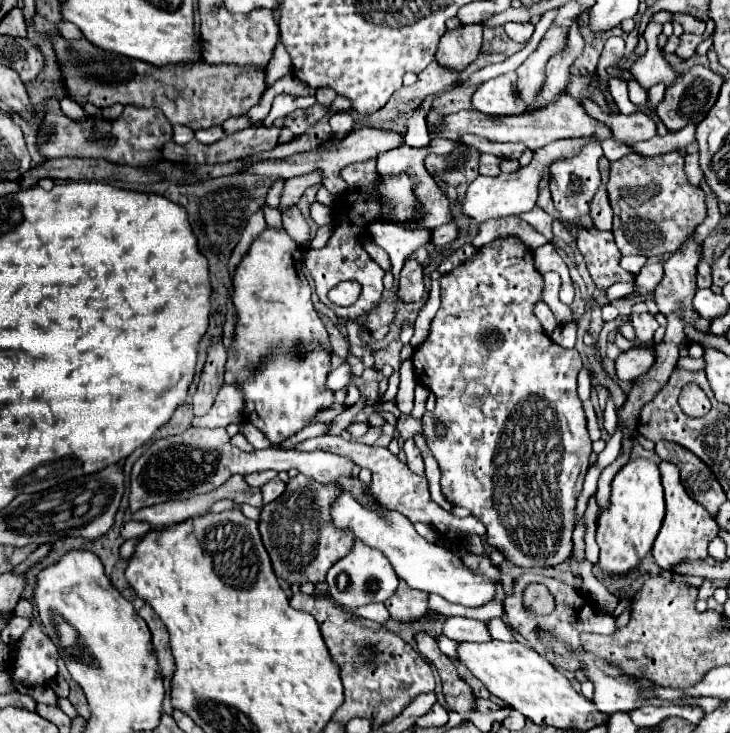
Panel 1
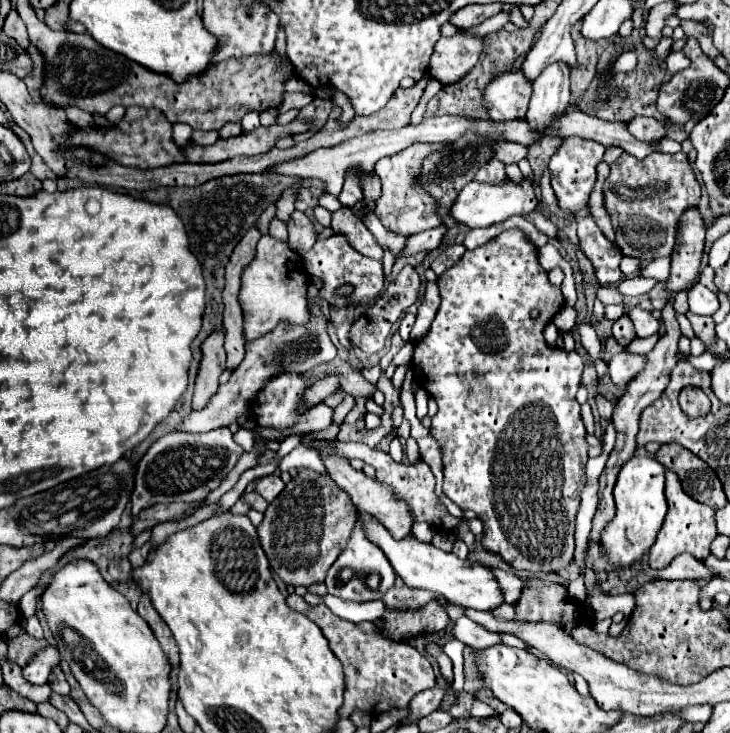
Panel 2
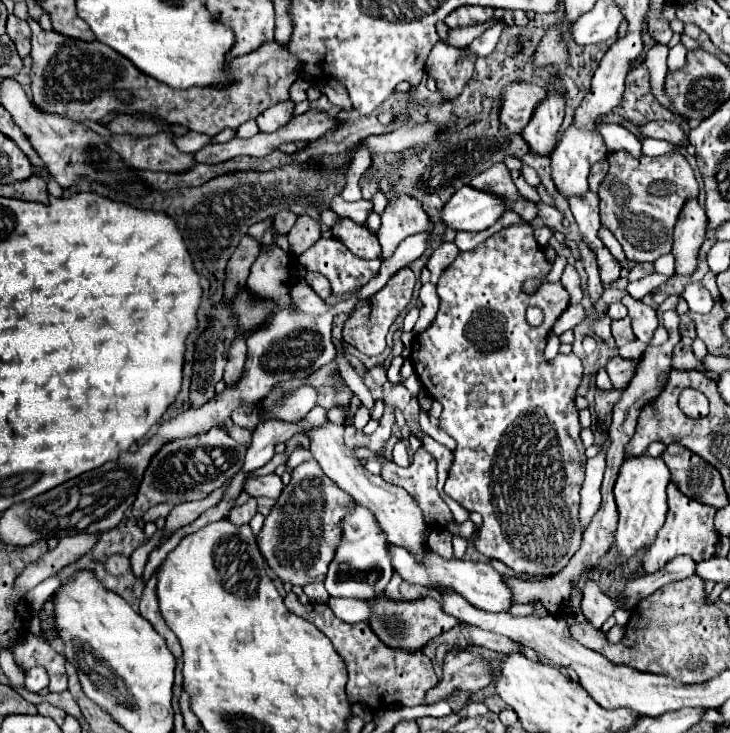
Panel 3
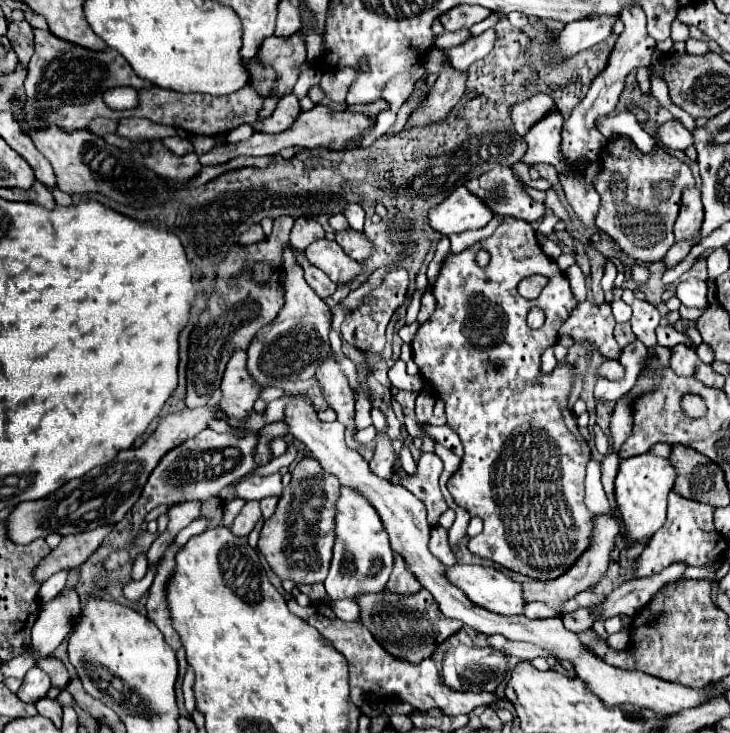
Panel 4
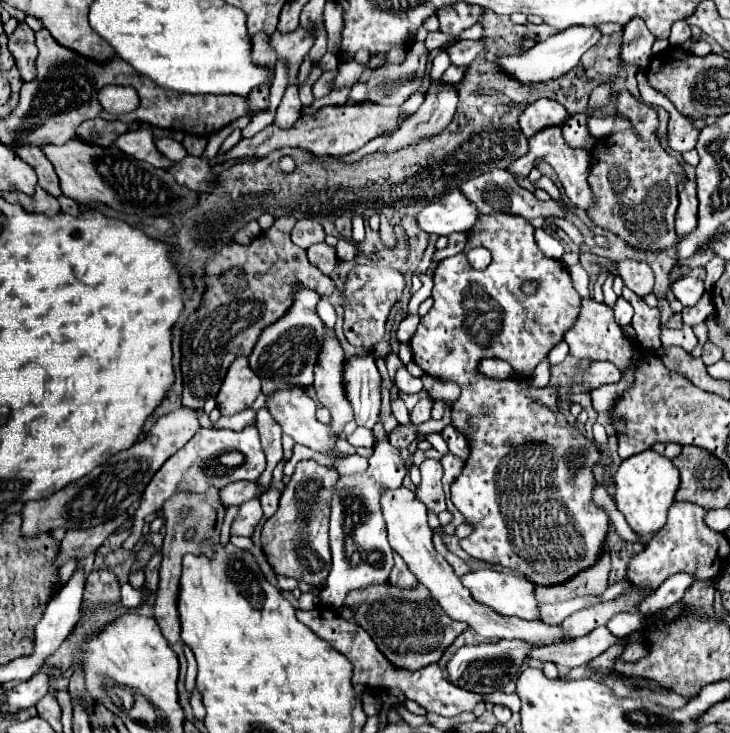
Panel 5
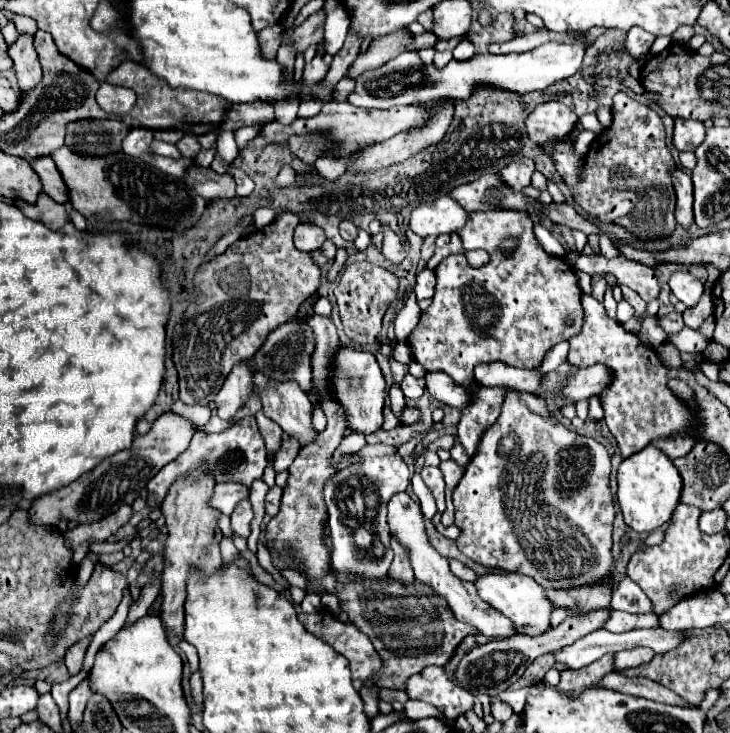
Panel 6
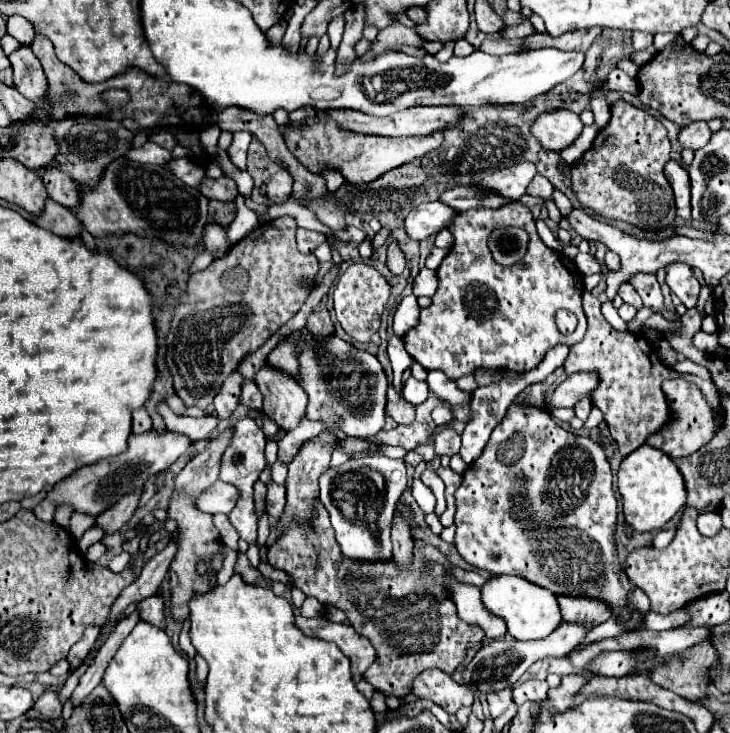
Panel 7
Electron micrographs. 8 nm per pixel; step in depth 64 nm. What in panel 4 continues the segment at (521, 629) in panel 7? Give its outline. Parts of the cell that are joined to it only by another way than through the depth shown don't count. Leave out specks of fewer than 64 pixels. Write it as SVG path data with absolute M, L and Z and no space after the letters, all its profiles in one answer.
M458 562L446 568L446 578L476 606L496 614L522 614L524 600L520 584L496 568Z

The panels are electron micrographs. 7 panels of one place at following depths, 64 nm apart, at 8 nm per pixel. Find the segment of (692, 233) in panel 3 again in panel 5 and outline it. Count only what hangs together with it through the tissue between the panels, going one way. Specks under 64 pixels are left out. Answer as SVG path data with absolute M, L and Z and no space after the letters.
M686 180L680 184L680 206L676 212L676 234L686 236L698 226L698 198L696 198L696 182Z

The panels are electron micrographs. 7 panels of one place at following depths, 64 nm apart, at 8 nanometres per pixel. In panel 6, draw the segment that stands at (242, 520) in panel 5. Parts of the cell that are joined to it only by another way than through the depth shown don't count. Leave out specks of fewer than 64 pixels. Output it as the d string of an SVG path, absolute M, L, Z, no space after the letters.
M242 502L236 506L236 510L232 512L232 530L236 536L248 538L250 534L250 522L254 518L254 510L250 502Z

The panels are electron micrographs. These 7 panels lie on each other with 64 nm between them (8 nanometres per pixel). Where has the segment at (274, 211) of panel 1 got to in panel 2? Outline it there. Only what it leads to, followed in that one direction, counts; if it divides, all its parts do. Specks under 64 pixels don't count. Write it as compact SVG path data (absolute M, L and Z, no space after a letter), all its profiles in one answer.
M276 216L270 220L270 226L268 226L268 232L272 234L272 236L276 236L276 238L280 238L280 240L286 240L286 224L282 222L282 220L278 220Z

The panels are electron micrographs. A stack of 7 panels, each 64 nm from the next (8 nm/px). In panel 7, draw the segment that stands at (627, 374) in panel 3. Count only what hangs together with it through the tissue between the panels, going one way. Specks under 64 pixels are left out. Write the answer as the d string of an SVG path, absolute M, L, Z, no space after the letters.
M578 372L568 376L552 394L550 398L550 406L574 406L578 400L588 398L590 392L594 392L598 388L598 376L594 372L586 374L586 372Z

